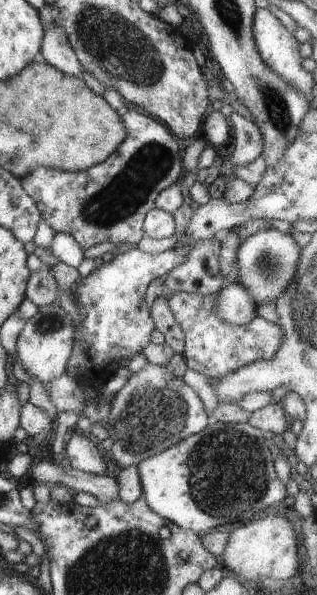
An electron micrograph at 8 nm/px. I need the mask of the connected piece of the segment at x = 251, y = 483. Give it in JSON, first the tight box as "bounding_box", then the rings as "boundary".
{"bounding_box":[136,421,288,536],"boundary":[[[211,421],[210,425],[201,430],[201,432],[187,436],[187,438],[183,438],[181,442],[177,442],[177,444],[173,446],[168,446],[167,450],[137,464],[136,467],[137,470],[139,470],[139,480],[141,480],[141,488],[143,491],[142,497],[145,498],[151,510],[155,511],[155,514],[158,514],[161,518],[173,522],[173,524],[185,530],[192,530],[200,536],[222,524],[252,521],[254,518],[271,511],[279,502],[288,500],[286,496],[286,484],[283,484],[283,482],[279,480],[279,476],[277,476],[273,466],[274,459],[269,449],[270,445],[271,442],[265,438],[265,433],[262,430],[252,427],[249,423],[220,423]]]}

